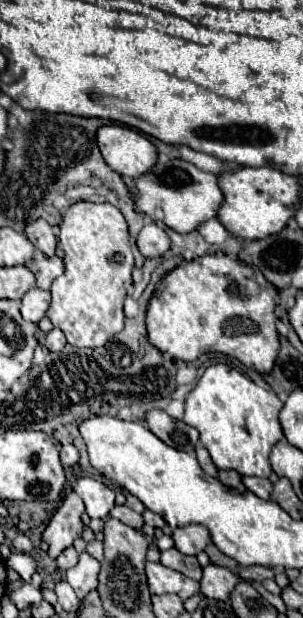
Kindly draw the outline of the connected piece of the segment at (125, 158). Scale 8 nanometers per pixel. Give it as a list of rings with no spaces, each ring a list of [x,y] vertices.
[[[103,126],[97,132],[99,150],[111,170],[125,178],[147,174],[157,162],[157,148],[139,132],[127,126]]]

